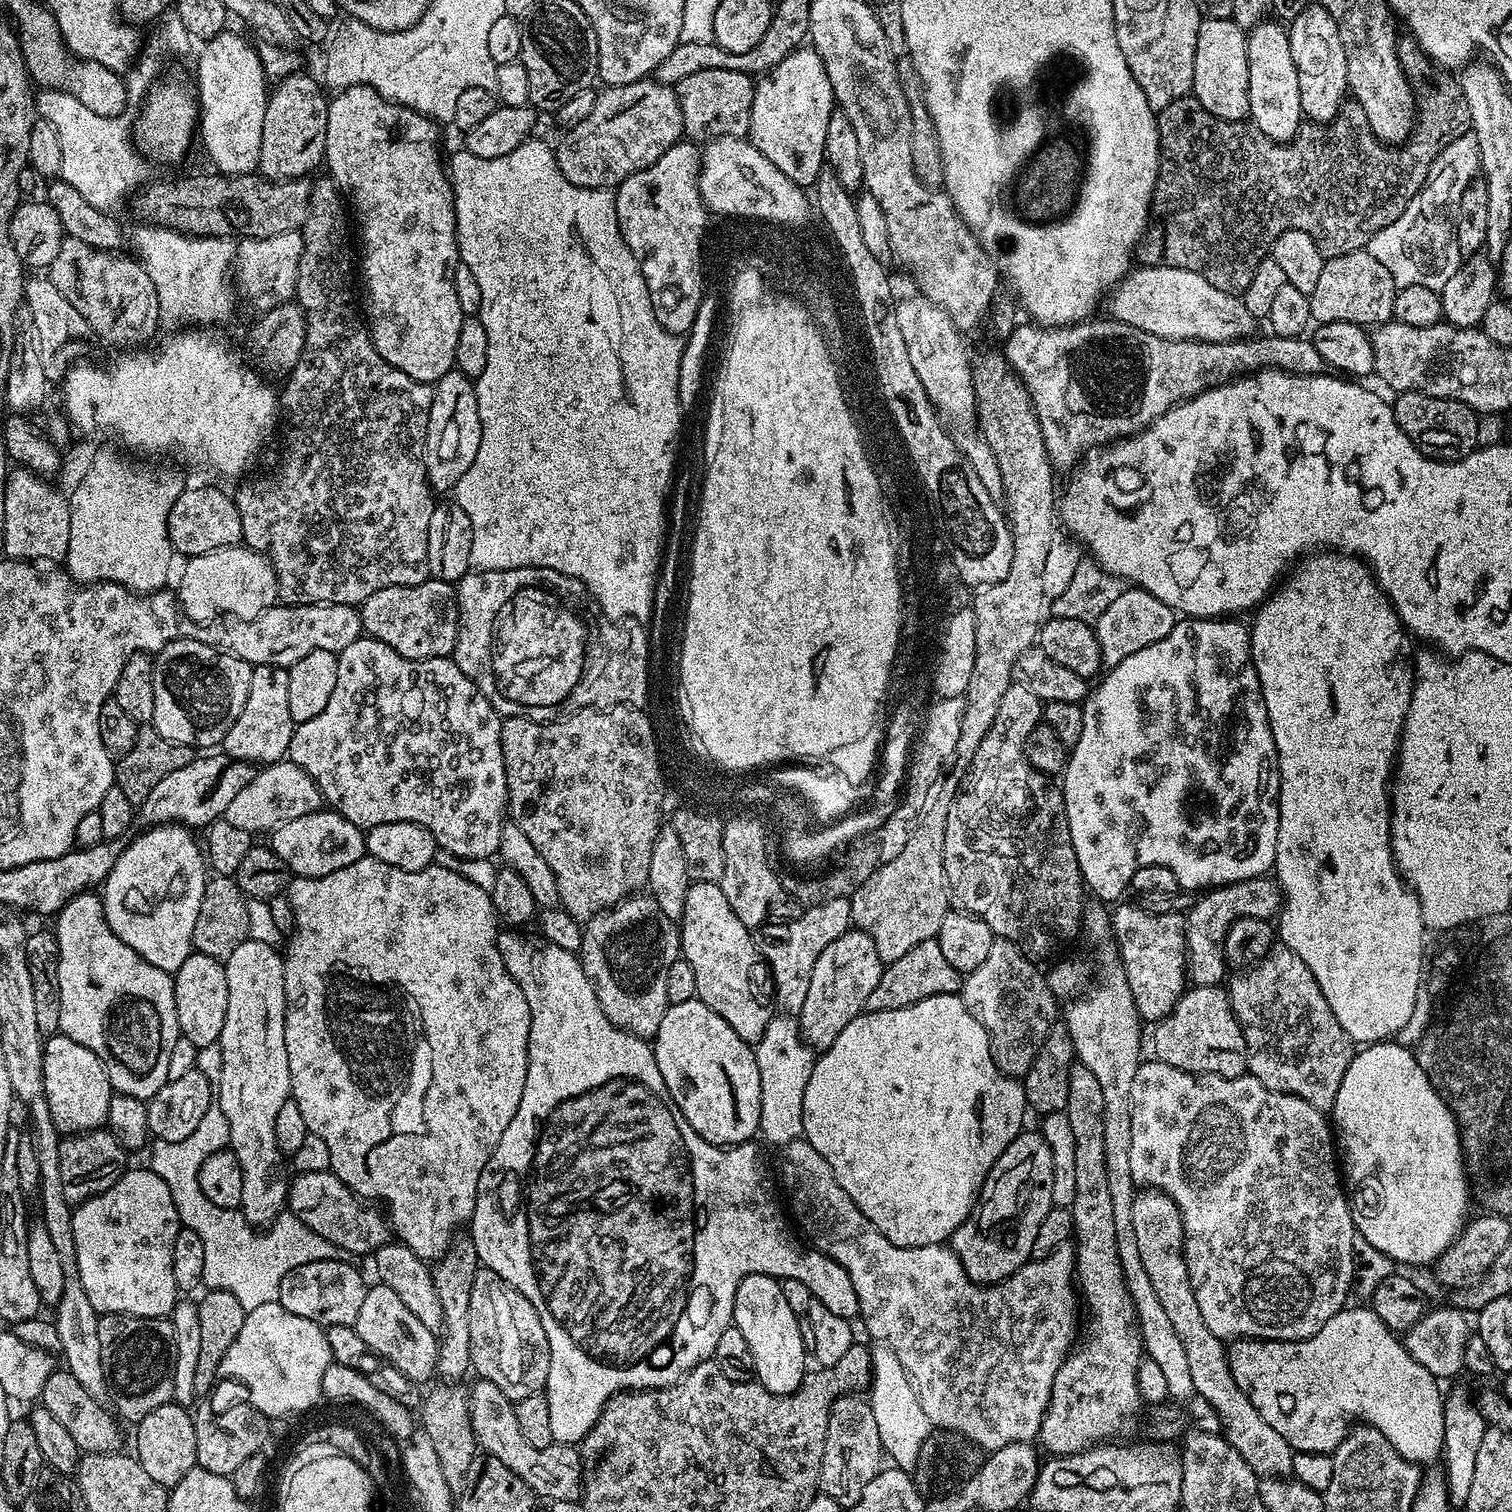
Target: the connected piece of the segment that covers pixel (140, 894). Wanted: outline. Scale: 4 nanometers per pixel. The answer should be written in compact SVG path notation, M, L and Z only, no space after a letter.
M177 823L149 827L137 840L126 844L118 862L114 862L102 885L104 913L110 930L114 930L114 934L118 934L118 938L122 938L122 942L126 942L130 950L146 958L150 966L158 966L158 970L166 970L173 974L194 951L194 922L198 922L198 906L202 906L206 879L206 857L197 837L195 840L191 835L195 836L185 825Z

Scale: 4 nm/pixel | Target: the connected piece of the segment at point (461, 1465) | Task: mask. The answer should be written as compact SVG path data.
M442 1382L438 1386L438 1388L432 1389L429 1394L427 1391L425 1395L420 1408L420 1426L430 1438L430 1442L433 1443L446 1484L450 1486L452 1494L458 1496L465 1486L470 1463L478 1455L478 1445L469 1418L468 1397L470 1394L465 1385L456 1382Z

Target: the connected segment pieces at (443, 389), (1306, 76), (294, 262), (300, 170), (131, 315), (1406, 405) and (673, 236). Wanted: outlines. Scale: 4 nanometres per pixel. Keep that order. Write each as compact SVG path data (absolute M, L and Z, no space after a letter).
M459 370L442 374L432 390L424 443L424 475L433 493L451 493L455 489L458 478L462 478L462 474L470 470L474 458L478 458L481 442L482 418L478 418L478 398L473 377Z
M1310 2L1298 18L1287 25L1290 54L1294 54L1294 66L1298 70L1298 94L1302 113L1309 121L1326 124L1338 114L1349 91L1346 78L1346 50L1342 50L1342 38L1338 38L1338 26L1334 18L1319 2Z
M299 231L286 234L274 234L274 238L244 238L236 244L236 258L234 261L234 292L249 304L256 308L257 313L269 312L274 306L287 304L295 297L296 283L298 282L298 270L300 259L304 253L304 237Z
M304 75L288 76L279 81L268 97L258 172L270 180L298 180L324 164L329 97L324 96L325 89L317 77L316 81Z
M69 236L62 242L62 247L58 249L54 262L47 268L46 275L54 282L54 286L58 286L62 298L66 298L66 302L70 302L70 306L74 306L74 310L78 310L78 314L86 318L89 333L97 332L102 339L109 340L112 344L140 346L143 345L140 344L143 340L148 340L155 334L160 324L158 294L154 290L154 282L150 282L150 274L146 274L139 259L131 255L120 255L124 254L116 250L86 246L86 242L78 242L78 238Z
M1401 392L1395 399L1398 426L1429 460L1460 460L1476 451L1480 444L1481 417L1470 406L1421 392Z
M681 142L670 146L658 162L646 166L646 170L638 170L630 174L615 189L616 209L618 210L618 226L622 230L622 238L626 246L640 263L642 278L646 278L646 286L650 290L650 302L654 306L654 314L658 322L667 332L683 337L694 325L698 315L699 304L696 296L700 296L700 276L696 274L696 243L700 225L710 220L710 213L700 197L700 157L701 149L692 142Z

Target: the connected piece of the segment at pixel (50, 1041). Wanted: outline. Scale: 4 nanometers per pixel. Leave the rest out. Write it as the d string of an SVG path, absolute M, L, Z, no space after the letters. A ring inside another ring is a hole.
M63 1034L47 1037L44 1042L44 1089L46 1102L50 1102L50 1118L54 1118L54 1126L64 1136L76 1136L79 1132L92 1132L95 1128L105 1127L114 1089L106 1074L106 1066L102 1066L94 1050L86 1050L86 1046Z

